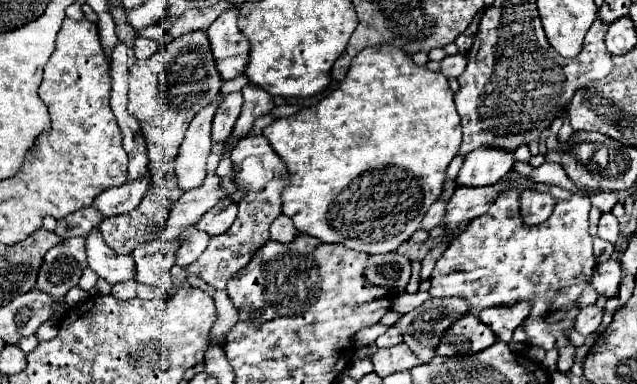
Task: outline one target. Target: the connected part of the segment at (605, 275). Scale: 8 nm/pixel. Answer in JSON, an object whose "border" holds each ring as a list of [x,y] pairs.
{"border":[[[609,258],[609,260],[605,260],[605,262],[595,266],[595,274],[593,274],[591,286],[599,294],[603,294],[607,298],[615,296],[619,284],[621,284],[621,266],[619,266],[619,260]]]}

